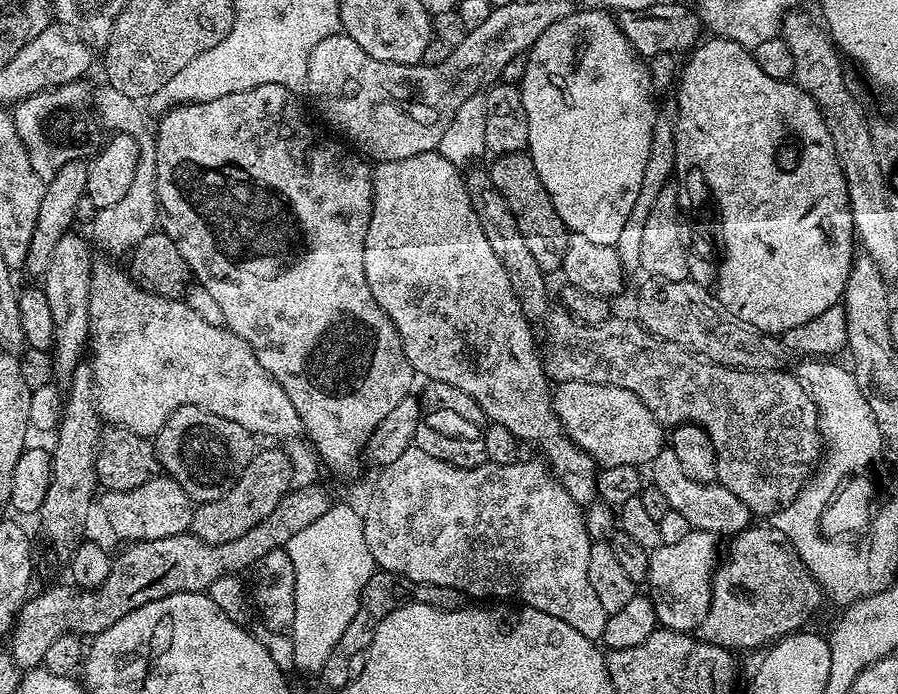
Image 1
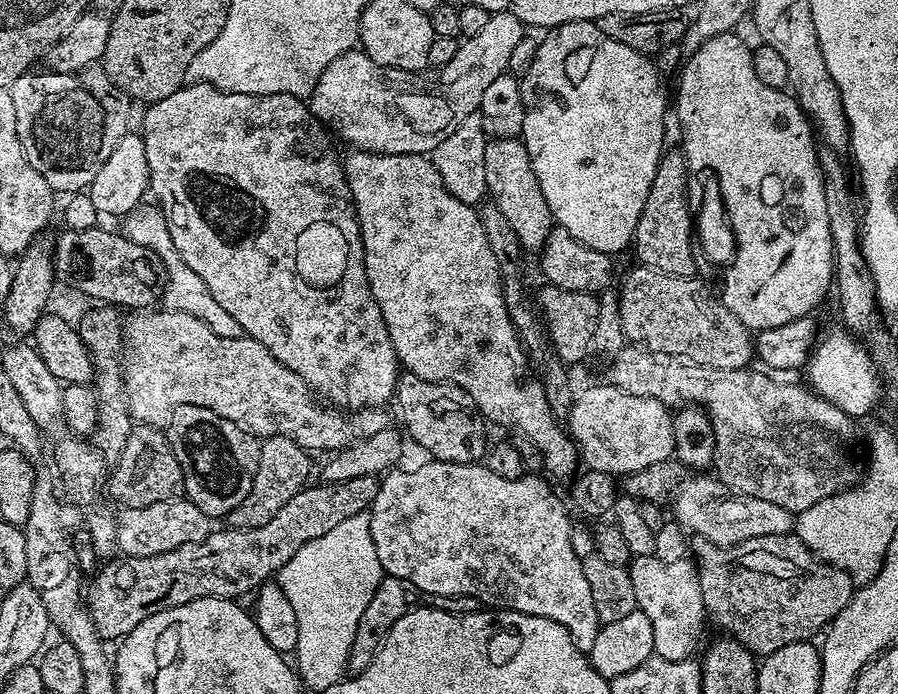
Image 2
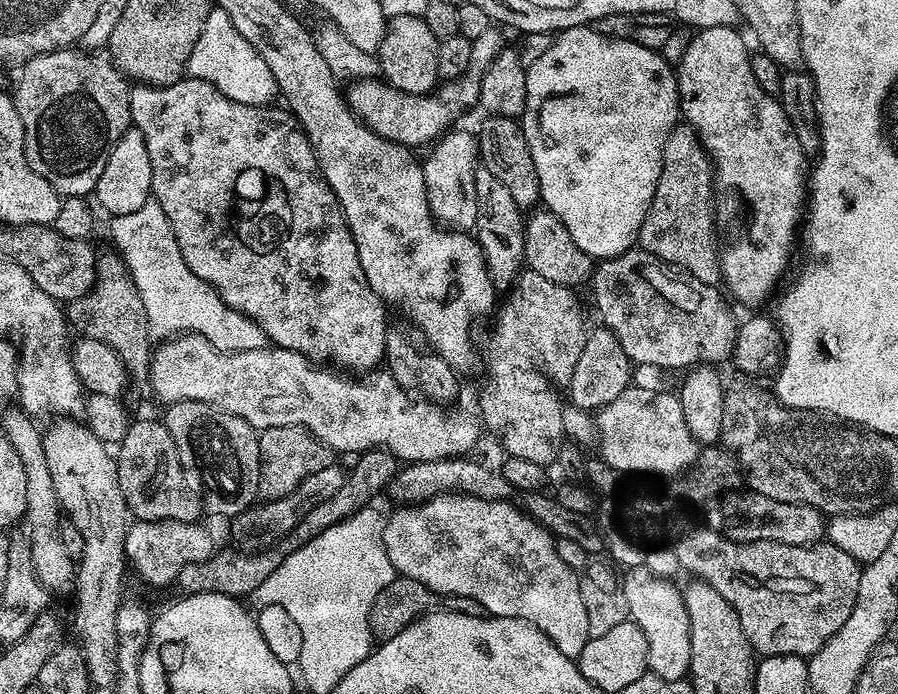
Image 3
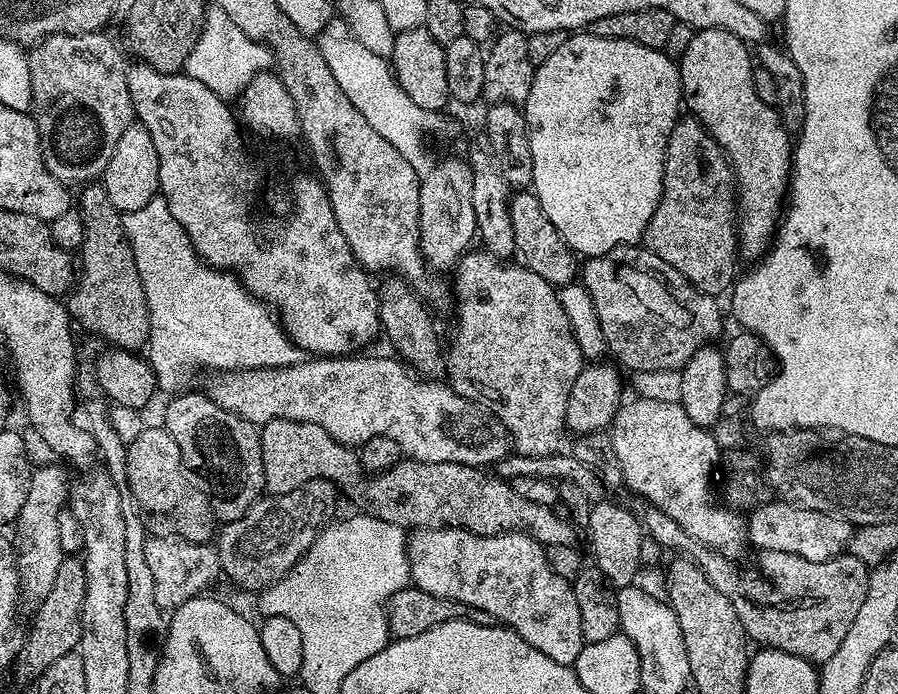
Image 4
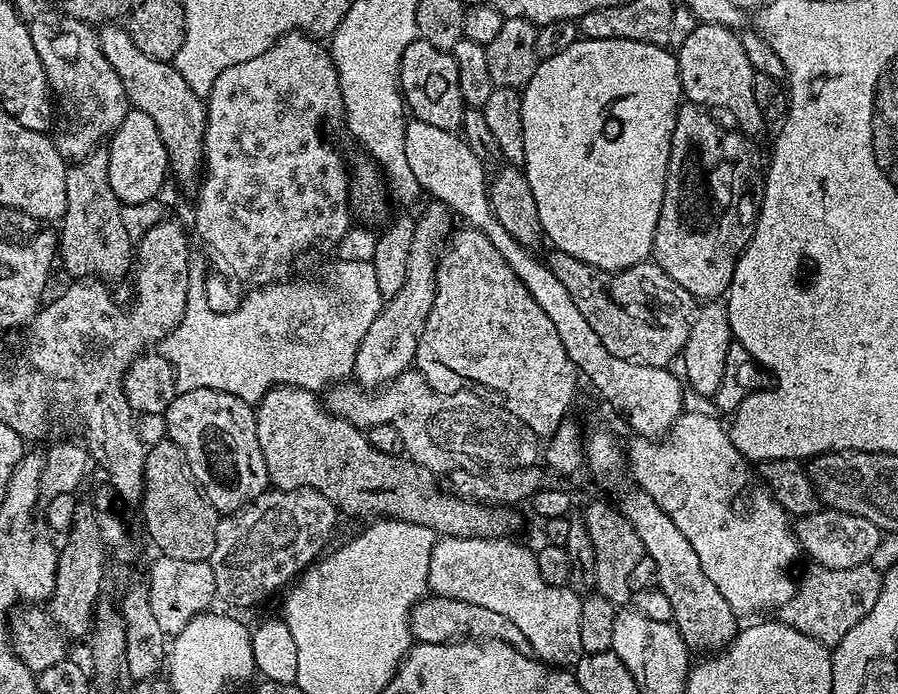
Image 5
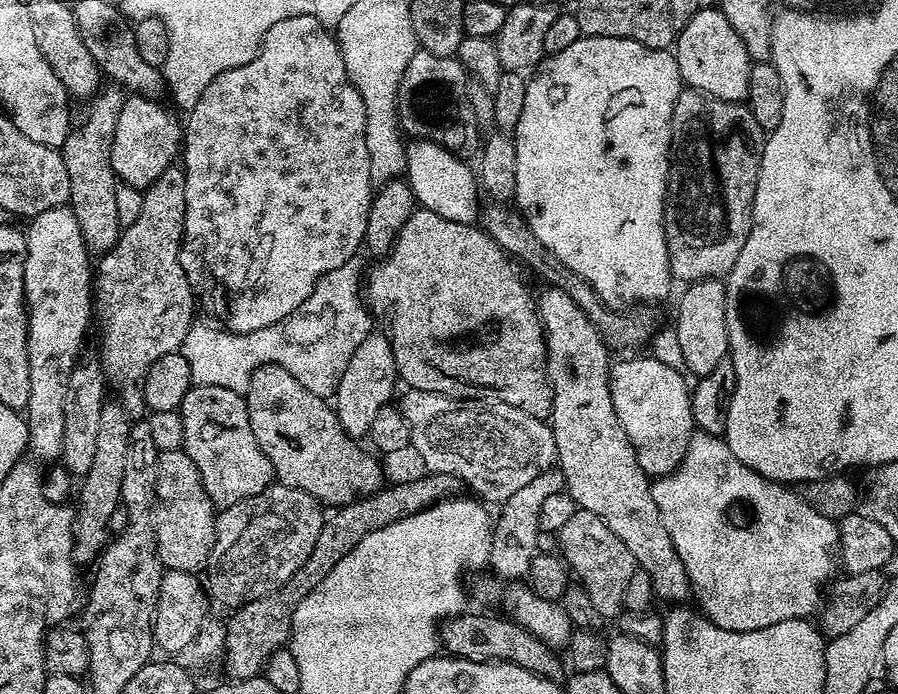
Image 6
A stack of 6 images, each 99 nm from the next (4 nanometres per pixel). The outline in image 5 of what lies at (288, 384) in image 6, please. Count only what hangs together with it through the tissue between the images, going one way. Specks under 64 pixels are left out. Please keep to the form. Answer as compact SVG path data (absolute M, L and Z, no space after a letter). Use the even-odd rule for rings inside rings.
M277 386L255 409L258 446L262 446L273 489L313 488L326 494L343 515L401 520L426 526L440 536L494 540L511 537L520 528L515 507L476 504L445 490L442 484L440 489L437 473L407 455L382 454L356 425L332 415L315 392Z

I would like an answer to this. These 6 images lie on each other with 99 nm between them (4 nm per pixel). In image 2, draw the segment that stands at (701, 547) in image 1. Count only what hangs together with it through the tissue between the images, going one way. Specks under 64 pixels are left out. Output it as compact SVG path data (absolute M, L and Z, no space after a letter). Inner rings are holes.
M655 554L637 555L627 565L630 582L634 586L634 598L639 611L650 618L650 627L654 630L654 653L664 660L687 660L693 655L692 647L700 640L706 625L706 613L702 602L702 586L698 582L695 563L685 558L676 562L666 562Z

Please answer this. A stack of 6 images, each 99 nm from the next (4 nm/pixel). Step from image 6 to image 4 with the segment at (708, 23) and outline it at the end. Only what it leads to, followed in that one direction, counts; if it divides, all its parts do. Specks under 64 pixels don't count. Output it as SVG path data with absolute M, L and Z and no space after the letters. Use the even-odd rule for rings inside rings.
M701 28L693 31L690 46L686 46L686 54L678 58L678 67L683 107L687 111L689 108L692 111L689 113L720 143L724 155L732 165L734 187L738 193L738 252L748 262L755 262L768 251L786 204L792 175L794 140L791 135L788 137L789 129L781 120L779 111L773 105L762 102L758 94L754 94L754 60L750 55L750 48L748 52L748 46L745 41L726 30Z

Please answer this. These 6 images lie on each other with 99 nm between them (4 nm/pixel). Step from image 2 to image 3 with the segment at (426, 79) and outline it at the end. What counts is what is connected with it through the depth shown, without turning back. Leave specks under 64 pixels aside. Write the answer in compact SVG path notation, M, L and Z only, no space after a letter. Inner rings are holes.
M493 26L486 30L486 34L482 34L482 38L472 41L472 53L470 54L470 64L464 73L460 76L455 76L453 80L444 80L439 86L432 89L430 92L425 92L423 95L403 92L383 79L372 80L376 78L356 78L351 81L352 84L346 88L346 101L348 107L352 109L357 119L366 125L370 130L376 132L382 138L392 140L396 144L405 146L413 146L412 144L431 145L433 141L444 135L453 127L452 124L467 108L477 106L480 99L480 83L484 79L484 71L494 62L494 58L499 56L502 49L505 47L506 41L500 32L499 27Z

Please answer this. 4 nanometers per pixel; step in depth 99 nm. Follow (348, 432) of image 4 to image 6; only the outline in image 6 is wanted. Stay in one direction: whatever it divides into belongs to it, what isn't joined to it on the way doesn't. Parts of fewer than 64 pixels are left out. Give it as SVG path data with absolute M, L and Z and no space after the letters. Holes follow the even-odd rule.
M417 388L405 391L405 393L405 396L398 401L398 407L408 423L410 438L412 439L411 451L413 453L416 451L420 455L420 460L425 464L425 469L428 472L454 474L466 485L467 491L468 488L472 491L469 493L473 497L479 498L489 505L499 506L503 504L506 498L510 498L510 494L516 493L522 486L530 483L532 479L538 478L538 474L549 471L556 459L556 443L554 442L551 423L534 418L534 414L526 414L526 410L518 410L518 406L506 406L506 402L498 402L497 400L461 400L455 396L439 396L436 392L423 392Z

